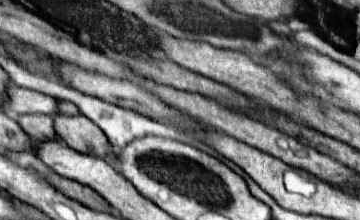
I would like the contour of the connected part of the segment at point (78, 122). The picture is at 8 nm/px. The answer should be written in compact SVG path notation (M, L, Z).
M57 115L57 117L55 117L55 131L57 131L59 139L65 141L65 143L67 143L69 147L73 147L75 151L85 153L85 155L93 155L93 157L101 157L101 159L105 159L107 163L117 165L117 159L113 159L115 147L105 139L105 133L103 133L95 123L91 123L87 117L83 117L83 115L79 115L79 117Z

